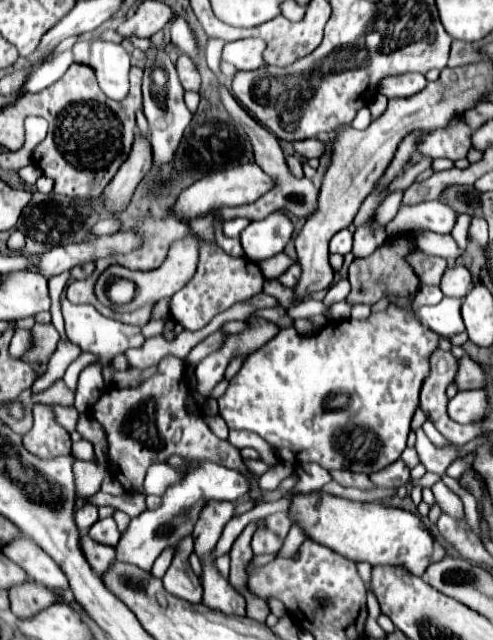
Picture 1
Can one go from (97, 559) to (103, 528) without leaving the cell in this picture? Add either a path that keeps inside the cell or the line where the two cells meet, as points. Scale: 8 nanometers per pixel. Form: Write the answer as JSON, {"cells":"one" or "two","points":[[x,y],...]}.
{"cells":"two","points":[[87,534],[98,543],[103,543],[104,545],[115,547]]}

